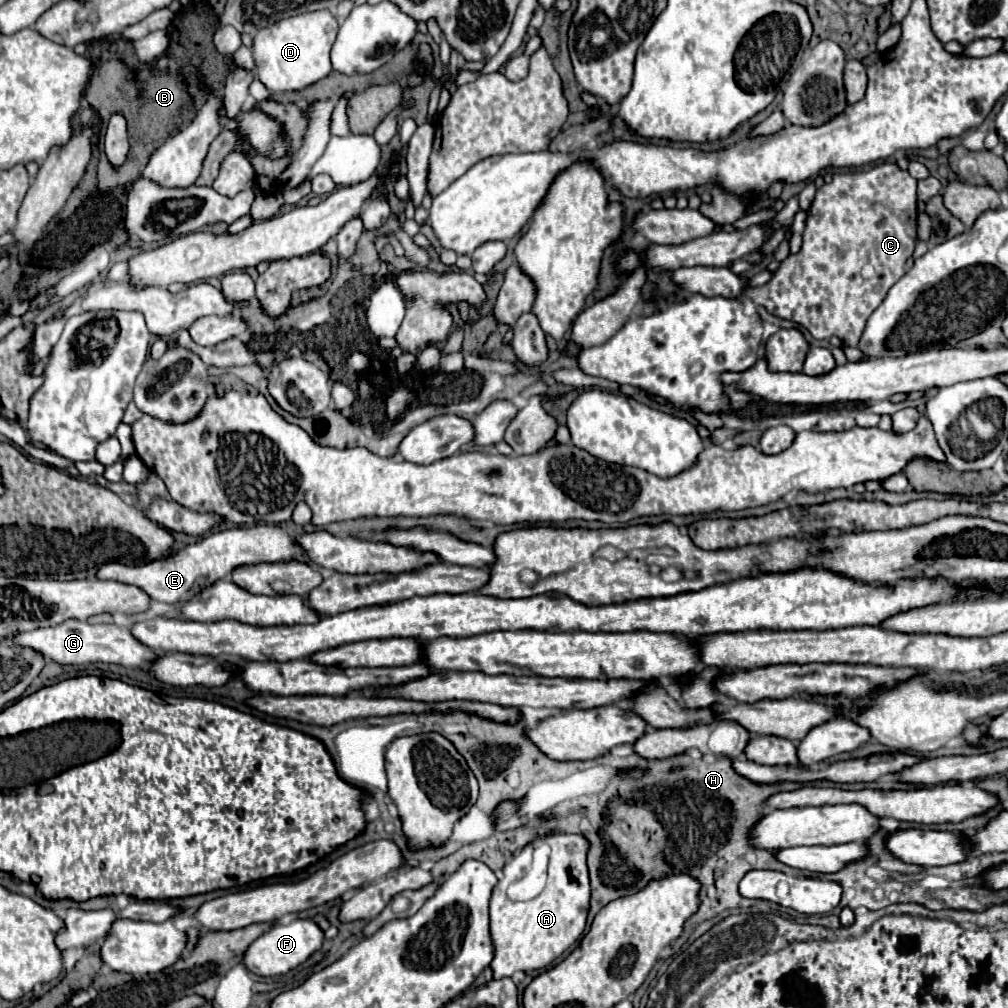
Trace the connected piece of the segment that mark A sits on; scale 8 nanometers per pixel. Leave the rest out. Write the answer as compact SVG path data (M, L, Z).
M581 834L547 836L551 846L549 878L543 892L527 902L513 902L507 898L507 880L500 878L493 890L489 920L495 956L491 960L493 978L507 978L515 972L533 972L551 966L565 950L569 950L585 930L589 912L589 874L587 848L589 842Z

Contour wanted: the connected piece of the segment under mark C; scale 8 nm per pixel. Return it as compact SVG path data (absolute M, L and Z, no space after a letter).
M879 164L867 172L835 174L829 184L823 184L817 190L807 212L801 250L797 254L789 254L767 284L749 288L745 294L753 302L763 304L769 314L801 324L817 340L837 336L843 344L857 346L867 318L883 302L889 288L905 274L905 262L913 256L917 242L915 188L917 180L897 164Z

